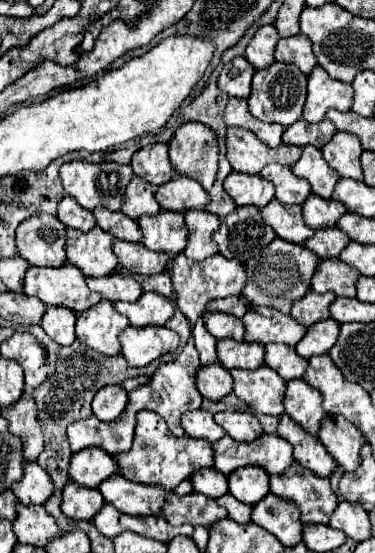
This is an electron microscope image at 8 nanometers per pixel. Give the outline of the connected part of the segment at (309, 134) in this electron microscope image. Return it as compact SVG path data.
M327 118L317 122L317 124L299 120L297 124L291 124L289 128L285 128L283 142L285 144L293 144L293 146L313 144L317 148L323 148L333 138L335 132L337 132L337 128Z

